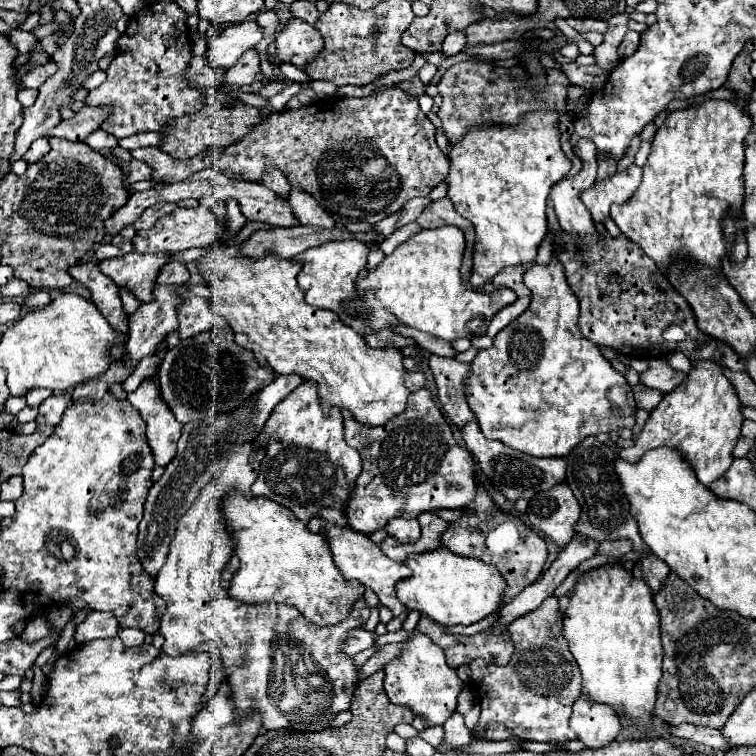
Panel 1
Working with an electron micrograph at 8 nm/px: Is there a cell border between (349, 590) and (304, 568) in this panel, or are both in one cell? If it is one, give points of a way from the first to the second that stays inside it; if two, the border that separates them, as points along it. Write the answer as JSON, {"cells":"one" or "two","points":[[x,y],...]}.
{"cells":"one","points":[[330,593],[310,570]]}

